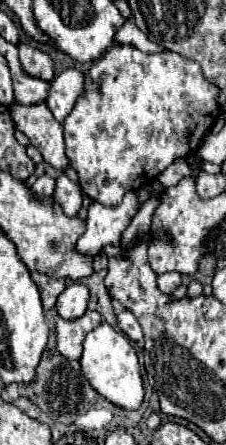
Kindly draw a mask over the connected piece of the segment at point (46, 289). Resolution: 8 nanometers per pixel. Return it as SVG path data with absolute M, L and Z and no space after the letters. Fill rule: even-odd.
M38 271L32 273L32 279L40 289L40 299L42 299L44 309L46 311L52 309L56 299L58 299L58 295L62 293L62 289L66 289L66 279L50 279L50 277L46 277L46 275L38 273Z

